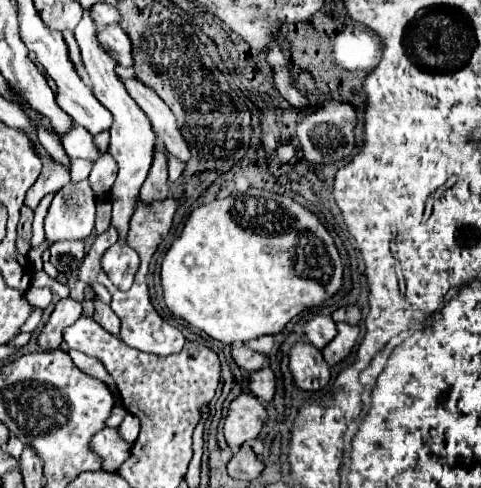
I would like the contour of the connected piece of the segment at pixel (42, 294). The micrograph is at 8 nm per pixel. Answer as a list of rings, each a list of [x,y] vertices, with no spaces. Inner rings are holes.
[[[31,286],[25,294],[27,294],[27,300],[37,308],[47,308],[47,304],[51,302],[51,290],[49,288]]]

